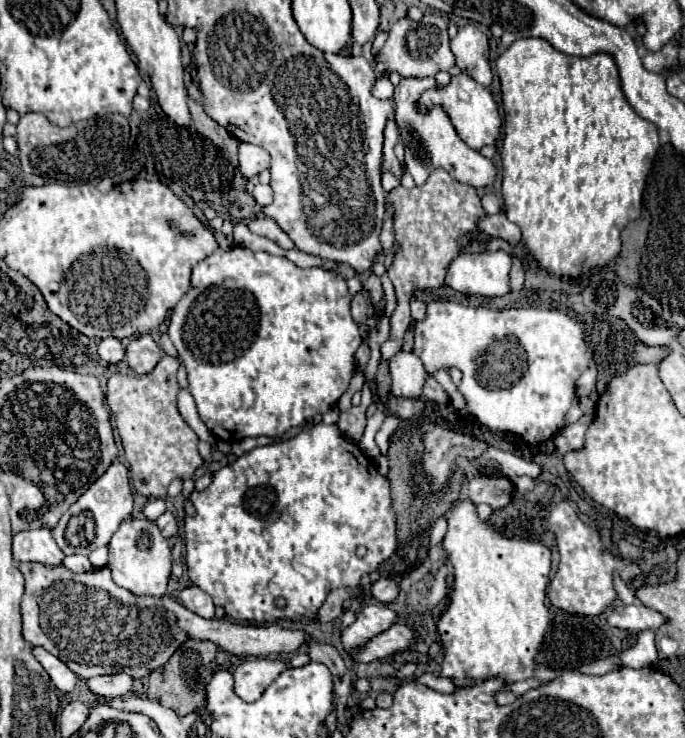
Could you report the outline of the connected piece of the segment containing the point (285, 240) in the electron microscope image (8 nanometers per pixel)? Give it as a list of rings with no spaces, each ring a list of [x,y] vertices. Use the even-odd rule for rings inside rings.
[[[256,217],[252,219],[252,223],[248,225],[252,233],[256,235],[264,235],[268,239],[272,239],[274,243],[278,243],[282,249],[294,249],[294,241],[278,227],[276,221],[268,219],[268,217]]]

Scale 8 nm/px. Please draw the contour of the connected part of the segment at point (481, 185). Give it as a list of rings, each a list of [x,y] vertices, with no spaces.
[[[432,77],[428,79],[402,79],[400,85],[394,91],[394,101],[396,101],[396,123],[400,129],[400,139],[406,147],[406,165],[410,175],[414,177],[416,185],[422,185],[428,177],[430,171],[442,167],[446,169],[456,181],[472,185],[476,189],[486,189],[492,187],[496,181],[496,167],[490,159],[480,155],[478,151],[470,149],[456,133],[452,127],[448,115],[436,107],[428,113],[416,111],[416,101],[420,99],[420,93],[426,89],[436,87],[436,81]]]

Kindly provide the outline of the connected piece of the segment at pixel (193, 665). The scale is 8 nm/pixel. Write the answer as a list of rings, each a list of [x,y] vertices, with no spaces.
[[[200,641],[184,643],[184,647],[180,647],[180,651],[176,651],[176,655],[172,655],[172,659],[166,663],[166,669],[164,669],[166,673],[156,671],[156,675],[150,675],[148,699],[172,709],[180,717],[206,707],[206,693],[204,693],[204,679],[202,677],[204,677],[204,671],[214,661],[216,651],[218,649],[214,643],[200,643]]]

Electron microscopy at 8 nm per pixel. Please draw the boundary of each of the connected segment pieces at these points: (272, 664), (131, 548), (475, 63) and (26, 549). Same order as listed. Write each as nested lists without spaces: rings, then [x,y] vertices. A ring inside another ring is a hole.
[[[248,659],[240,663],[234,673],[234,693],[246,701],[258,701],[266,687],[286,669],[278,659]]]
[[[126,519],[108,543],[110,559],[108,567],[112,571],[114,583],[136,593],[136,595],[164,595],[172,571],[172,549],[162,537],[156,523],[148,519]]]
[[[464,25],[452,39],[452,53],[456,55],[456,65],[462,73],[470,75],[480,85],[488,87],[492,83],[488,37],[476,25]]]
[[[32,529],[14,535],[12,553],[16,561],[36,561],[42,565],[60,565],[64,559],[50,529]]]

